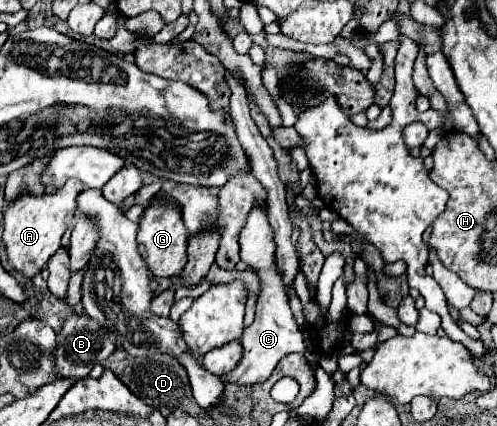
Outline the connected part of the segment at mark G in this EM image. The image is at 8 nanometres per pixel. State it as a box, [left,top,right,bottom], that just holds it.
[137,206,187,278]

